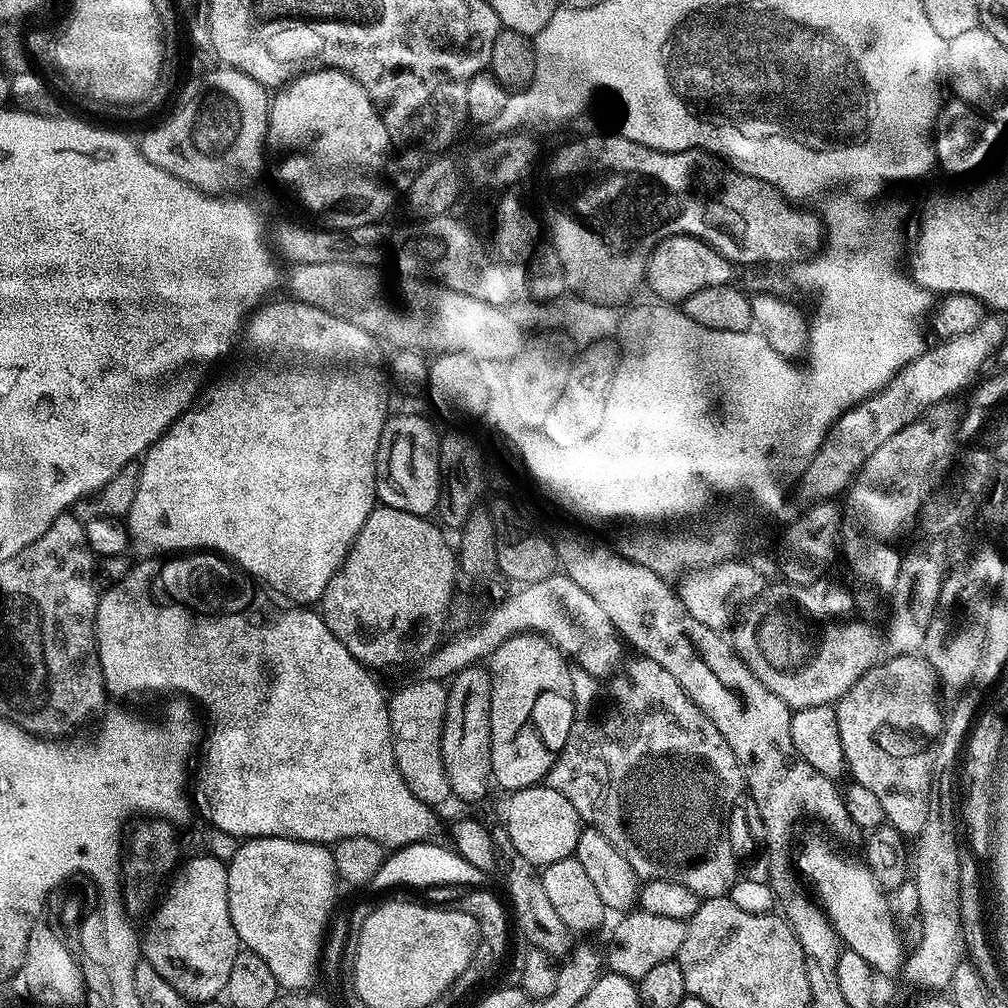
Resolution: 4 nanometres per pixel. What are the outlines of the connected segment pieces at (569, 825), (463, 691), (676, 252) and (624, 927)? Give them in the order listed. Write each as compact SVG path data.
M537 786L511 793L507 799L504 824L508 827L508 840L521 861L533 866L547 866L575 853L582 821L578 810L570 806L570 798L551 786Z
M487 667L466 668L452 677L447 685L448 701L442 730L444 769L452 787L452 796L460 800L480 800L488 792L492 780L490 762L490 694L492 676Z
M671 236L661 242L648 259L647 287L652 287L653 297L664 302L683 302L706 286L722 286L733 279L734 265L716 248L693 236Z
M632 910L621 915L612 932L612 941L606 948L606 964L617 976L639 982L654 966L676 959L678 950L688 933L685 921L678 918L662 918L662 914L650 914L643 910Z

